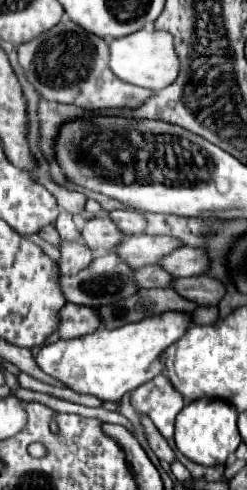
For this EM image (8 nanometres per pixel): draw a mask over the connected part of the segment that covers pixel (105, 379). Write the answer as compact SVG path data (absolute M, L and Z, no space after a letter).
M167 311L145 317L131 325L123 325L119 329L99 327L95 333L85 337L67 341L59 339L57 343L43 345L35 361L47 375L59 379L77 393L89 393L101 401L119 401L125 393L151 381L165 369L165 349L181 339L189 325L191 313Z

